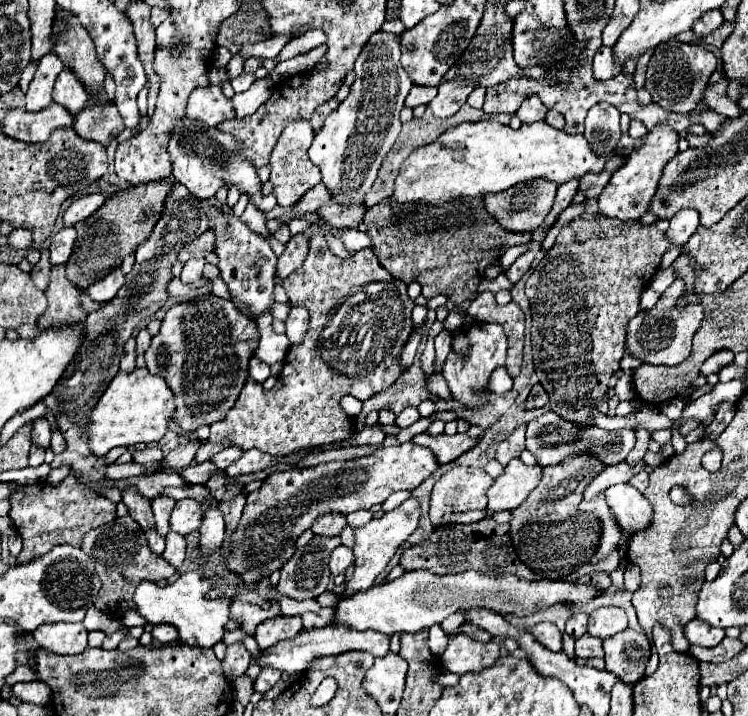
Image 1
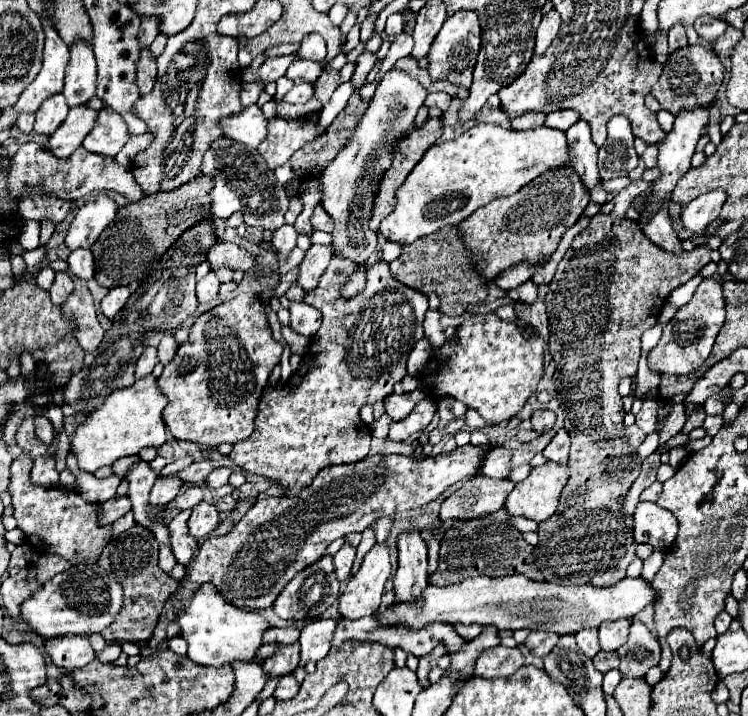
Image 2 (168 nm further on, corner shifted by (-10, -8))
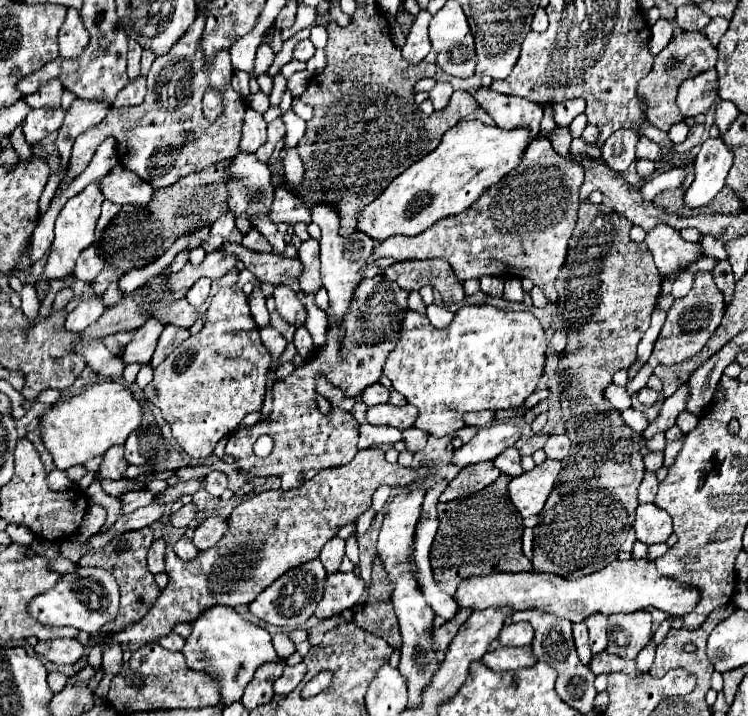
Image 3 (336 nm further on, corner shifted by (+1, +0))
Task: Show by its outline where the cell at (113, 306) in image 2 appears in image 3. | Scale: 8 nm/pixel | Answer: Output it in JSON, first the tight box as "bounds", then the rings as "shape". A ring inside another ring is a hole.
{"bounds":[66,295,106,331],"shape":[[[92,295],[88,299],[82,299],[66,317],[66,329],[68,331],[84,331],[88,325],[92,325],[102,313],[106,311],[104,295]]]}

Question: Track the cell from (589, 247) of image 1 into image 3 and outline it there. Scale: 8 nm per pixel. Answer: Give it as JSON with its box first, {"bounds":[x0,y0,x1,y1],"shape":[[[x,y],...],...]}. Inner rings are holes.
{"bounds":[532,203,662,575],"shape":[[[582,203],[580,205],[580,211],[578,211],[578,221],[576,221],[576,229],[568,241],[568,257],[566,257],[566,263],[562,265],[558,277],[556,277],[556,291],[558,291],[558,301],[552,303],[554,305],[554,313],[552,313],[552,329],[558,333],[558,331],[566,331],[568,333],[568,343],[566,343],[566,349],[560,357],[560,363],[558,367],[562,371],[558,371],[558,377],[560,377],[560,409],[562,409],[562,419],[564,419],[564,425],[566,425],[566,435],[568,439],[572,441],[572,447],[570,447],[570,453],[568,457],[562,461],[562,471],[560,471],[560,479],[566,479],[562,483],[558,483],[554,489],[552,489],[552,495],[548,497],[542,513],[538,515],[538,525],[534,527],[534,557],[532,557],[532,567],[534,571],[540,571],[540,573],[554,573],[554,575],[570,575],[572,571],[576,569],[582,569],[582,567],[588,567],[596,561],[602,561],[606,559],[608,555],[616,553],[620,549],[620,545],[626,541],[626,535],[634,523],[634,511],[636,511],[636,505],[638,505],[638,499],[636,499],[636,489],[638,485],[642,483],[642,477],[644,477],[644,461],[642,461],[642,455],[640,455],[640,433],[632,431],[620,417],[620,413],[610,405],[610,401],[606,399],[604,391],[606,387],[612,383],[612,375],[618,371],[618,369],[628,369],[634,361],[636,361],[636,345],[640,343],[642,335],[646,333],[646,329],[650,327],[650,315],[656,307],[656,301],[660,297],[660,285],[662,285],[662,277],[660,277],[660,271],[656,269],[654,261],[652,261],[652,253],[648,253],[648,247],[646,251],[640,249],[642,245],[640,243],[634,243],[630,237],[628,237],[628,231],[630,231],[632,223],[626,219],[626,217],[620,217],[612,211],[608,211],[604,205],[592,205],[592,203]]]}

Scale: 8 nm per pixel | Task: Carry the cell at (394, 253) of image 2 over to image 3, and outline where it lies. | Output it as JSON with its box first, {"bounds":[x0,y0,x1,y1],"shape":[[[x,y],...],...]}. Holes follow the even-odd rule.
{"bounds":[372,137,590,301],"shape":[[[538,137],[528,145],[522,163],[488,189],[472,209],[456,217],[444,217],[444,221],[436,221],[432,229],[416,237],[388,237],[372,253],[396,261],[442,257],[462,281],[484,275],[528,277],[550,301],[556,301],[554,279],[564,265],[568,239],[576,225],[578,191],[584,181],[580,159],[586,151],[590,147],[582,139],[574,139],[572,155],[560,157],[548,139]]]}

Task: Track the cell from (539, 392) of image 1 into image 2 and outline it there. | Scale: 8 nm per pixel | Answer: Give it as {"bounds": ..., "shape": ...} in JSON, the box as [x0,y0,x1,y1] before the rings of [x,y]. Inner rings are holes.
{"bounds":[531,411,555,433],"shape":[[[535,411],[531,417],[531,425],[537,433],[545,433],[555,425],[555,413],[553,411]]]}

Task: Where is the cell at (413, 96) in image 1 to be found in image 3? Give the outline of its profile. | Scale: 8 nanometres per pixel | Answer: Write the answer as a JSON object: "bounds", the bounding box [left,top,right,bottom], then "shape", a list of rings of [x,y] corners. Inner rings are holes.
{"bounds":[428,81,452,109],"shape":[[[436,81],[436,85],[432,87],[432,91],[428,93],[428,99],[432,101],[432,105],[434,105],[434,109],[444,109],[446,107],[446,103],[448,103],[448,99],[450,99],[450,95],[452,95],[452,87],[450,87],[450,83],[446,83],[446,81]]]}

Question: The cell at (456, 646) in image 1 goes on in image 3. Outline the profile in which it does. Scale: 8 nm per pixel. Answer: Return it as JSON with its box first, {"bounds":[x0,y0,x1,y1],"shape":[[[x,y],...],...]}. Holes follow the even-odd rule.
{"bounds":[480,645,536,671],"shape":[[[530,645],[526,647],[498,647],[494,651],[488,651],[480,659],[486,667],[492,671],[508,671],[508,669],[520,669],[520,667],[530,667],[536,663]]]}

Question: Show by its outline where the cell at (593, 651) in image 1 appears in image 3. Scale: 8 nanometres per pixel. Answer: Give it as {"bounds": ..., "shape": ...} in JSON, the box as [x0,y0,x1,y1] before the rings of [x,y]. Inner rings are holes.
{"bounds":[590,653,638,675],"shape":[[[598,653],[592,657],[590,661],[590,671],[594,675],[598,673],[614,673],[614,671],[622,671],[622,673],[638,673],[636,669],[636,661],[626,661],[622,657],[616,657],[616,655],[610,655],[610,653]]]}

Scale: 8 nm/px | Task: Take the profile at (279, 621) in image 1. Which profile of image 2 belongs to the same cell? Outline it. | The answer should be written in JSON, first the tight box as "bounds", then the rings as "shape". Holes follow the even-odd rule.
{"bounds":[263,643,299,679],"shape":[[[299,643],[291,645],[279,645],[279,651],[263,661],[263,671],[269,679],[279,679],[283,675],[289,675],[299,665]]]}

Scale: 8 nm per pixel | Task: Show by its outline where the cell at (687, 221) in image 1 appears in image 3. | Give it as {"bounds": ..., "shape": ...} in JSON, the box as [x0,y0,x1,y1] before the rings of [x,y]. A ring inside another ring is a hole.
{"bounds":[684,139,732,209],"shape":[[[706,139],[694,159],[694,183],[684,193],[684,205],[690,209],[708,205],[722,191],[732,165],[732,153],[722,139]]]}

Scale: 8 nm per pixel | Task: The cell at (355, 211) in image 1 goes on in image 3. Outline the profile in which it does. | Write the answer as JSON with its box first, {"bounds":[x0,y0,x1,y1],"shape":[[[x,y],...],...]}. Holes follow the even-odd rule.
{"bounds":[270,187,312,225],"shape":[[[276,187],[276,193],[274,193],[274,203],[272,203],[272,209],[270,209],[270,219],[274,223],[288,223],[288,225],[294,225],[298,221],[304,221],[306,225],[312,223],[312,217],[310,217],[310,209],[302,203],[302,199],[288,191],[286,187]]]}

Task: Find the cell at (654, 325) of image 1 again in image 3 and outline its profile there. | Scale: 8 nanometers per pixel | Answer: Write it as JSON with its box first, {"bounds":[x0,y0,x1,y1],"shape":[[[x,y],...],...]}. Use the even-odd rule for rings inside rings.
{"bounds":[626,273,724,395],"shape":[[[696,273],[690,293],[682,299],[676,299],[672,309],[668,311],[666,323],[664,323],[664,327],[656,339],[654,351],[650,355],[650,363],[644,363],[644,367],[638,371],[638,375],[628,381],[628,385],[626,385],[628,395],[634,395],[638,389],[642,389],[646,385],[646,381],[652,375],[656,365],[674,365],[674,363],[682,363],[682,361],[694,357],[706,345],[710,335],[716,331],[716,327],[722,321],[722,315],[724,315],[724,295],[714,285],[712,275]]]}

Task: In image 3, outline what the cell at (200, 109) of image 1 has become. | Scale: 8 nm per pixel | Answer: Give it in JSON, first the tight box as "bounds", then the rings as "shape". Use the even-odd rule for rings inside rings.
{"bounds":[240,109,266,153],"shape":[[[246,109],[244,121],[242,121],[242,141],[240,141],[240,149],[254,153],[262,143],[266,141],[266,121],[262,119],[260,113],[256,113],[254,109]]]}

